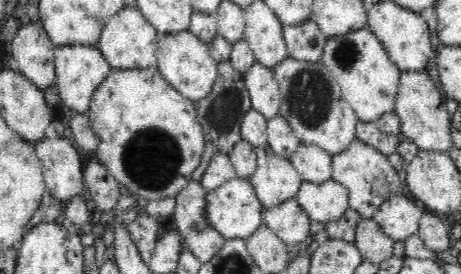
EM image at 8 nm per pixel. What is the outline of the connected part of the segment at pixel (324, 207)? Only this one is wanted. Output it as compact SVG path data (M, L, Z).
M333 180L323 184L302 181L296 200L307 212L309 219L319 223L327 223L343 217L349 208L349 192L345 186Z

